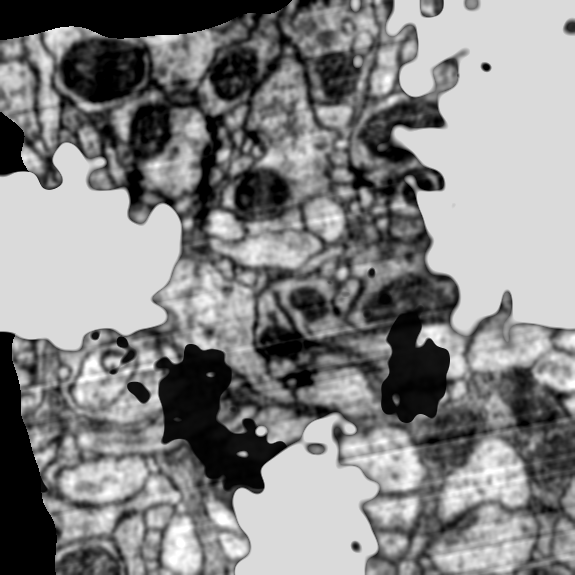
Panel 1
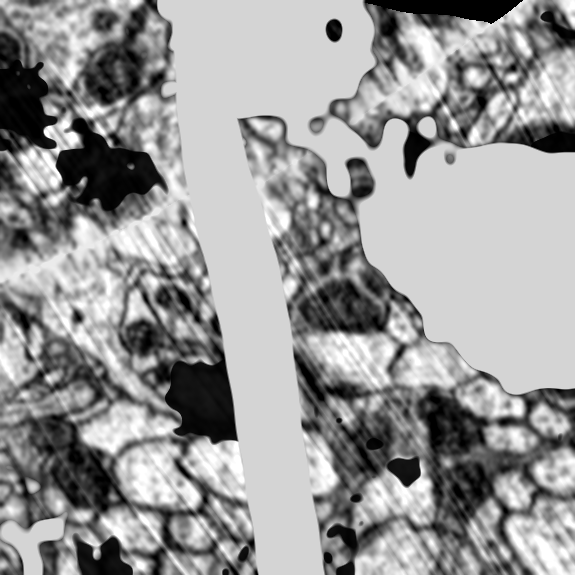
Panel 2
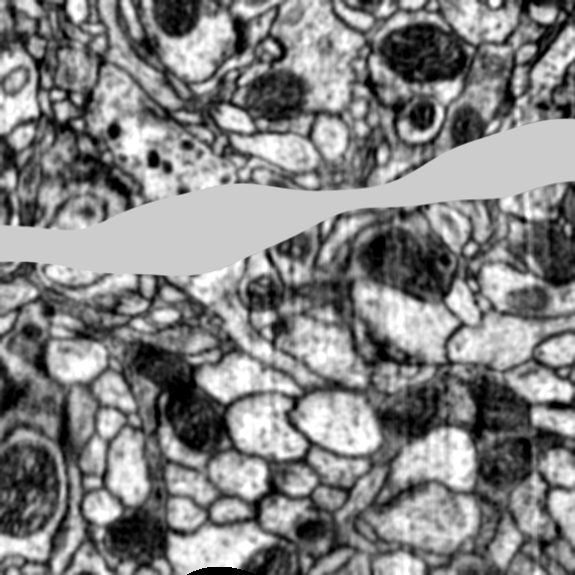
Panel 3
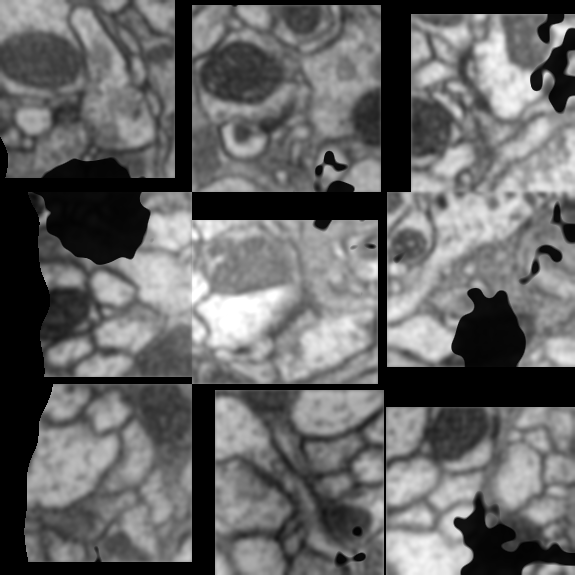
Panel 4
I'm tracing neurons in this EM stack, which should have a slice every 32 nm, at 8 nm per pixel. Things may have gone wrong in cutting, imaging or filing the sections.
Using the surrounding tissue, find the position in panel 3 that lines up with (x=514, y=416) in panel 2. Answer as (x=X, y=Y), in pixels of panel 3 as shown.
(x=560, y=399)

